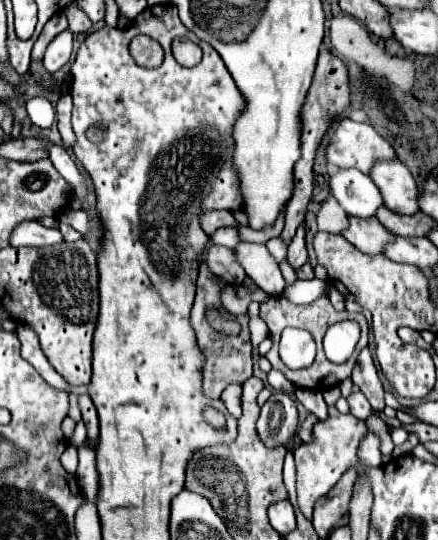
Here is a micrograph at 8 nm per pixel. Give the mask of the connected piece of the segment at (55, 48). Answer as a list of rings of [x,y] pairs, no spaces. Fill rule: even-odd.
[[[66,29],[66,31],[58,33],[46,49],[46,55],[44,55],[46,71],[48,73],[60,71],[68,63],[70,55],[72,55],[72,31]]]

